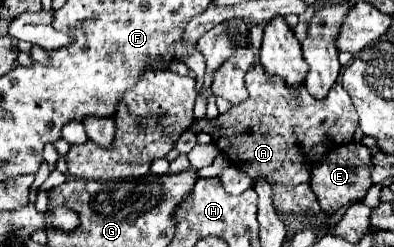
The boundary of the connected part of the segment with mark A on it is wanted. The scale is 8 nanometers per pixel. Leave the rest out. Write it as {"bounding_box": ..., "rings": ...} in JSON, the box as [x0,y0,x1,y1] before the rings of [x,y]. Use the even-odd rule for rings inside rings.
{"bounding_box":[192,65,358,219],"rings":[[[256,65],[246,75],[246,89],[250,97],[230,107],[216,119],[196,119],[192,133],[210,133],[220,147],[222,139],[228,139],[224,153],[238,169],[244,169],[252,181],[264,179],[272,185],[274,207],[286,217],[308,219],[320,213],[318,199],[310,189],[310,161],[322,159],[332,145],[352,141],[354,129],[358,127],[358,115],[350,101],[348,91],[340,81],[330,89],[328,97],[314,99],[306,87],[290,93],[290,87],[282,79],[266,79],[262,65]]]}

